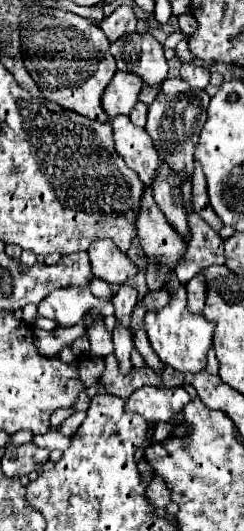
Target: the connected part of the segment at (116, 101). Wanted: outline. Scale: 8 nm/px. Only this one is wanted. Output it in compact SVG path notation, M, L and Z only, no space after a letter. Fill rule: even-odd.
M117 71L103 93L103 107L109 113L109 117L119 115L119 113L127 115L139 101L141 87L143 87L141 77L137 77L133 73Z

